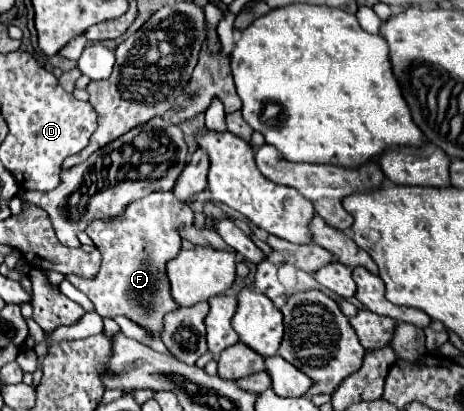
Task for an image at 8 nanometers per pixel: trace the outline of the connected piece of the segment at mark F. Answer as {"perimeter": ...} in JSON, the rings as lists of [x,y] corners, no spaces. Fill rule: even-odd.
{"perimeter":[[[155,192],[133,202],[117,220],[95,220],[85,228],[85,232],[101,252],[101,270],[91,280],[83,280],[75,274],[67,274],[65,280],[89,296],[101,318],[127,316],[149,334],[161,336],[163,316],[179,308],[171,296],[165,272],[165,264],[181,252],[181,238],[177,232],[179,224],[193,224],[193,210],[171,192]]]}

